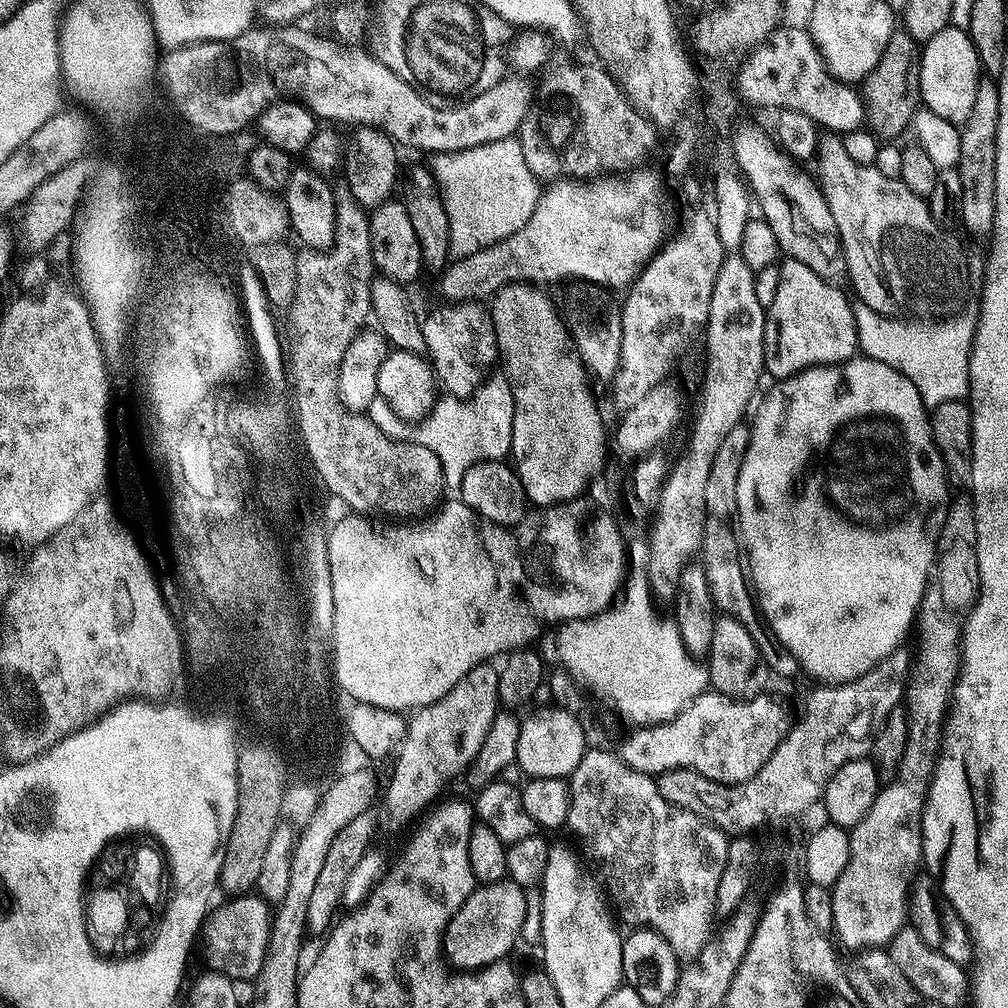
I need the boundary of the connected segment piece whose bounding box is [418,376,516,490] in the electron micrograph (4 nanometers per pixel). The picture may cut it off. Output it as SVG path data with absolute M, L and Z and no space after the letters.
M500 376L474 392L467 402L448 403L452 404L440 402L432 409L418 440L438 454L438 462L442 462L445 489L456 490L470 466L483 460L504 460L511 453L516 407L512 387L507 379Z

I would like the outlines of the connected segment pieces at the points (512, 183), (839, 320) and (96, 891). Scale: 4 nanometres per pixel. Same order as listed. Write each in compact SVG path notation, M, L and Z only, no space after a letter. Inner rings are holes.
M519 139L490 142L470 150L438 152L431 160L430 171L436 178L450 222L453 257L470 256L510 238L510 234L522 230L530 214L534 214L542 184L532 172Z
M798 260L779 261L780 281L774 303L764 313L764 372L782 381L821 364L841 365L857 355L860 339L849 293L824 280Z
M112 844L110 852L90 870L88 888L83 894L83 935L86 942L98 946L104 952L114 950L118 958L149 957L154 945L160 941L160 928L168 920L168 908L176 900L176 870L168 846L162 844Z

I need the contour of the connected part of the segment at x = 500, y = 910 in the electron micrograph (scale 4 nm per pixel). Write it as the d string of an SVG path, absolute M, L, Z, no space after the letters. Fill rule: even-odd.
M510 878L477 886L449 924L444 938L447 957L452 958L462 970L499 965L503 961L500 959L521 939L526 922L527 896L528 892Z

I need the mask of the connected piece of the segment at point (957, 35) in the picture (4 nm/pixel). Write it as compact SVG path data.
M963 27L938 30L934 38L923 41L920 53L920 99L929 112L946 118L946 122L963 126L974 107L974 94L982 79L978 50Z

